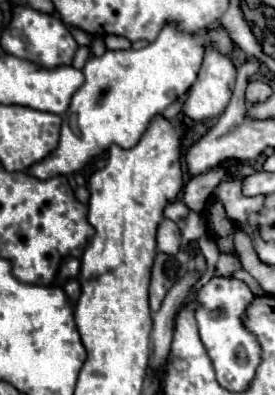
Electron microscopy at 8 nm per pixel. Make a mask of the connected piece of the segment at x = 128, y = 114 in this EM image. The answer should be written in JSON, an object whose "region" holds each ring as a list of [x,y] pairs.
{"region":[[[168,24],[146,48],[118,52],[106,50],[102,56],[90,56],[82,68],[86,82],[80,90],[76,90],[70,108],[62,116],[58,148],[42,162],[32,164],[28,174],[38,180],[48,180],[58,174],[80,170],[92,156],[100,154],[110,144],[118,144],[122,148],[136,146],[150,120],[194,84],[206,42],[222,54],[232,52],[232,40],[222,28],[208,36],[194,36],[178,32],[174,24]]]}

